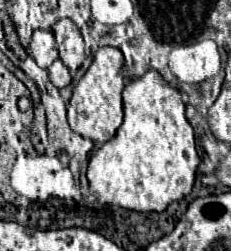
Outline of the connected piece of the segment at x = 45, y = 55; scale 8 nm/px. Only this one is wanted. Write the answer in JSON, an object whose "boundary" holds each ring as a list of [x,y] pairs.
{"boundary":[[[34,30],[34,36],[30,40],[30,54],[40,68],[50,68],[52,62],[59,58],[54,34],[50,30]]]}

